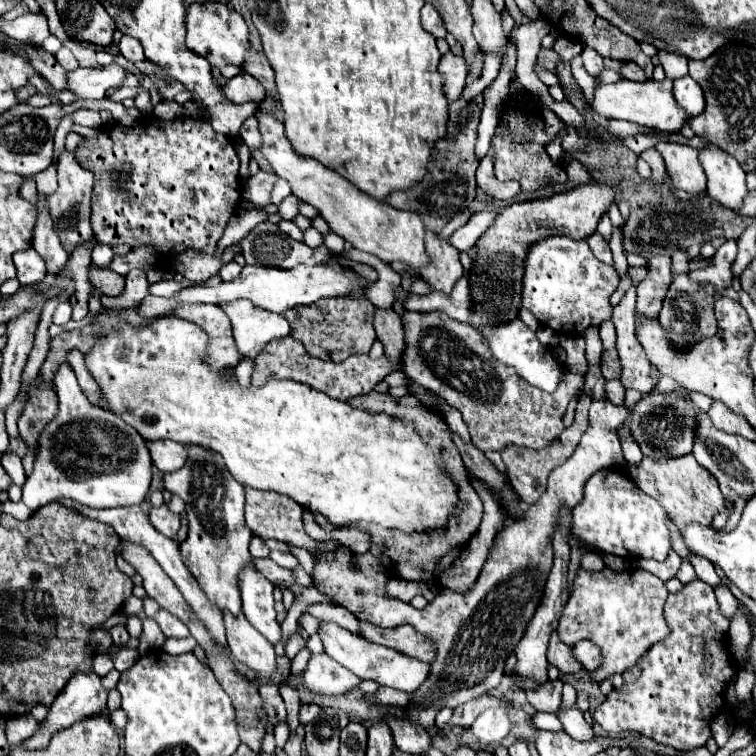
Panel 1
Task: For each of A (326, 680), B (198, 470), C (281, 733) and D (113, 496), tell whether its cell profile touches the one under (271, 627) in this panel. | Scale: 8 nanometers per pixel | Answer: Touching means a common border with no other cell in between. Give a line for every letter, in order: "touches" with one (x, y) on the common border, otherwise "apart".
A: apart
B: touches (239, 587)
C: apart
D: apart

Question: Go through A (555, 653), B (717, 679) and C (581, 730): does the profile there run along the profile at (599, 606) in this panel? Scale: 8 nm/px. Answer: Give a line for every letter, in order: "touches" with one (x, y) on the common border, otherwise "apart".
A: touches (560, 640)
B: touches (658, 640)
C: apart

